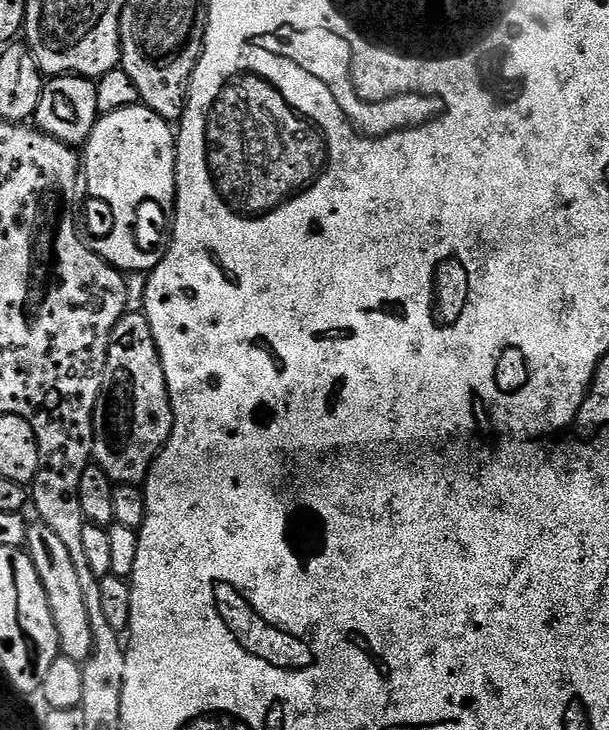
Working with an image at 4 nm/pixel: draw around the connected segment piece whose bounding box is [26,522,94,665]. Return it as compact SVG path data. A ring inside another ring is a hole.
M36 522L29 527L26 551L38 570L38 578L42 578L42 586L50 602L50 614L58 630L60 655L70 658L75 664L83 665L85 660L92 657L94 630L90 626L90 610L86 610L86 597L78 582L78 570L74 570L74 562L70 562L70 554L58 534L54 534L54 530L45 524Z

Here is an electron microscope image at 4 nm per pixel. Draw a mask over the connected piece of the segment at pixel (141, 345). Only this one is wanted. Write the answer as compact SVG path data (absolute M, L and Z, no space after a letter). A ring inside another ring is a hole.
M129 310L114 326L104 385L94 410L94 446L92 459L109 476L113 485L143 485L152 463L172 436L174 414L172 400L166 400L166 374L143 311Z

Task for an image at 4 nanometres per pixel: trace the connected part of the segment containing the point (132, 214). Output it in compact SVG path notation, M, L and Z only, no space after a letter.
M140 104L103 113L100 119L96 121L94 130L88 135L88 141L82 145L82 184L83 187L88 187L88 196L92 199L88 204L89 210L97 212L100 216L108 215L108 228L104 228L104 220L100 216L92 216L88 220L89 233L87 232L87 235L89 237L91 237L90 235L93 236L93 240L90 240L92 251L99 254L107 264L114 265L115 268L120 269L125 274L131 274L131 272L147 274L153 268L156 268L158 262L162 262L169 244L172 243L172 222L176 218L176 137L173 125L162 119L154 110Z

